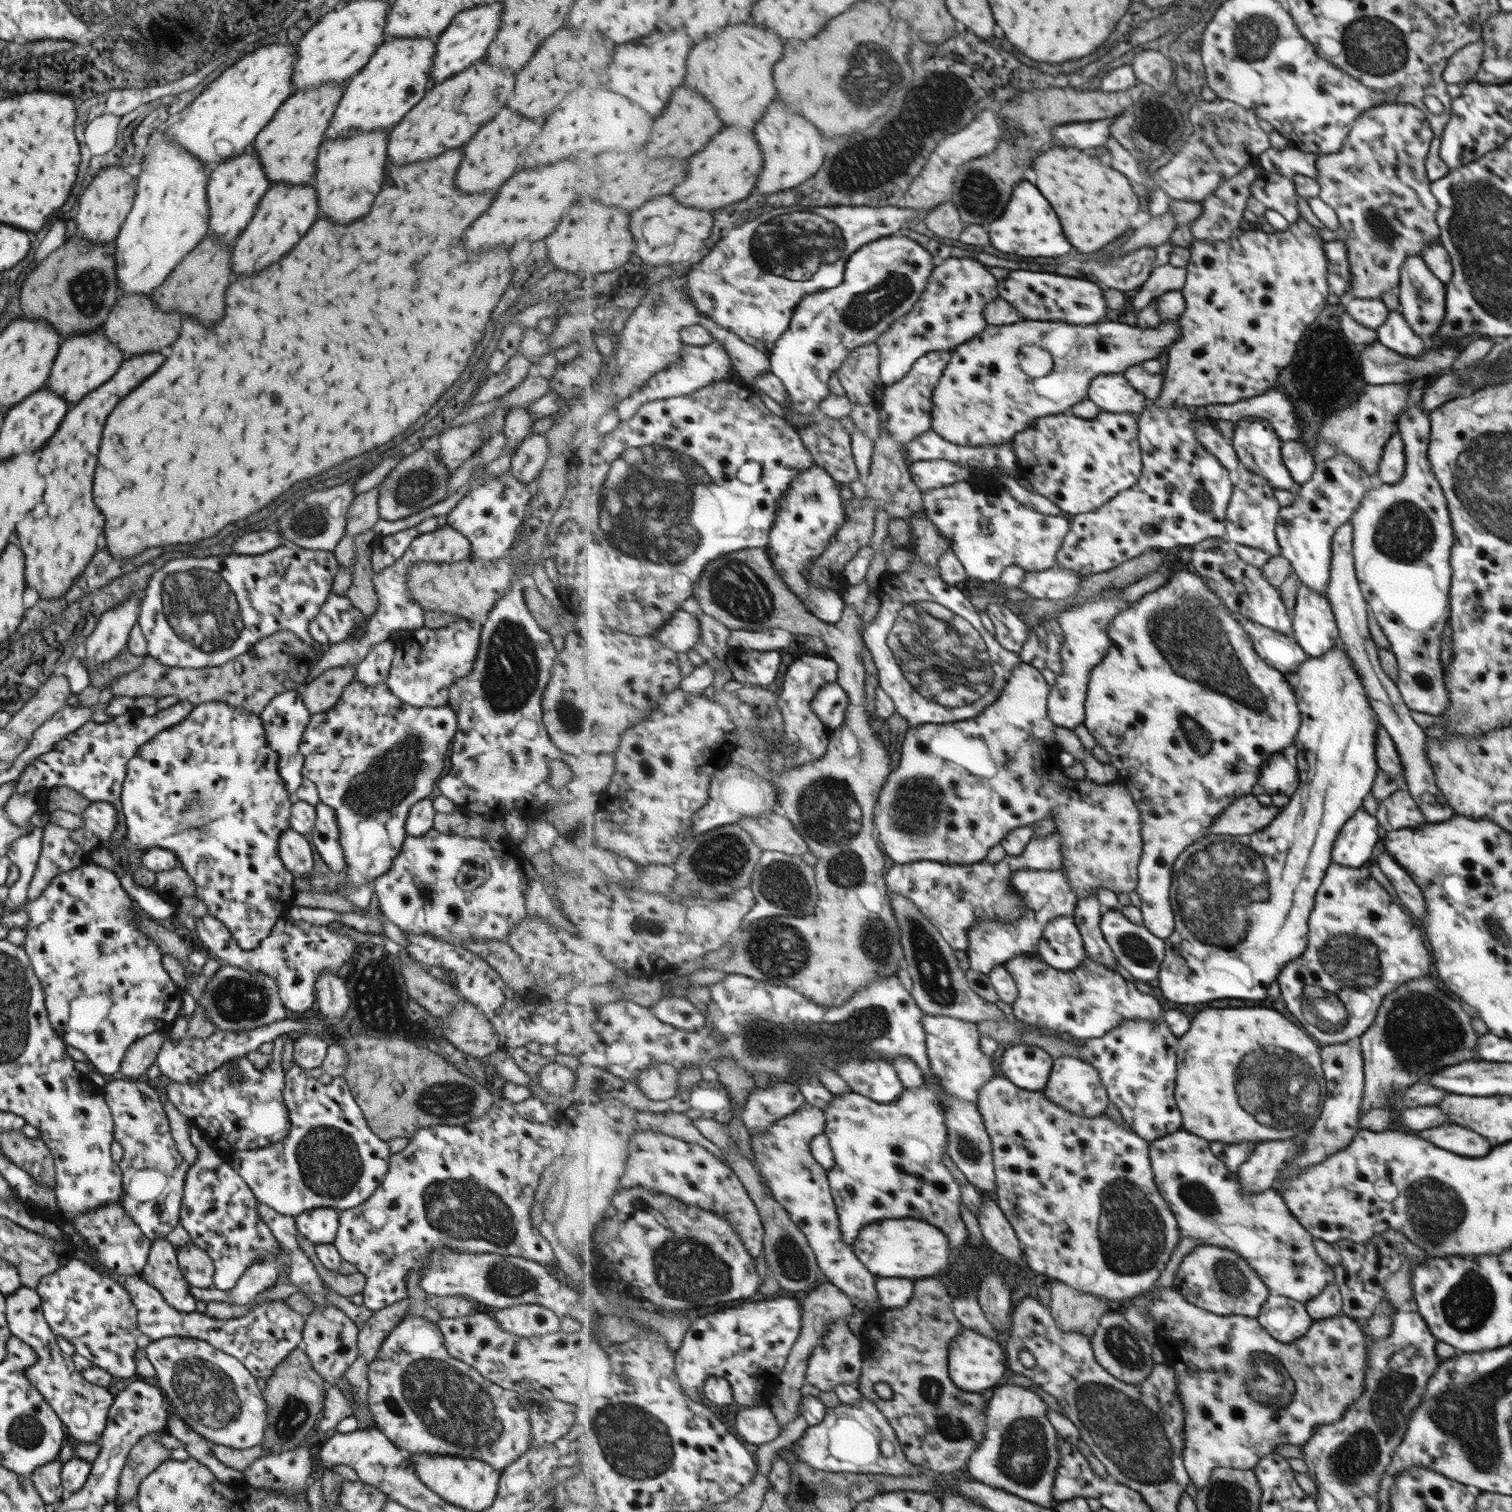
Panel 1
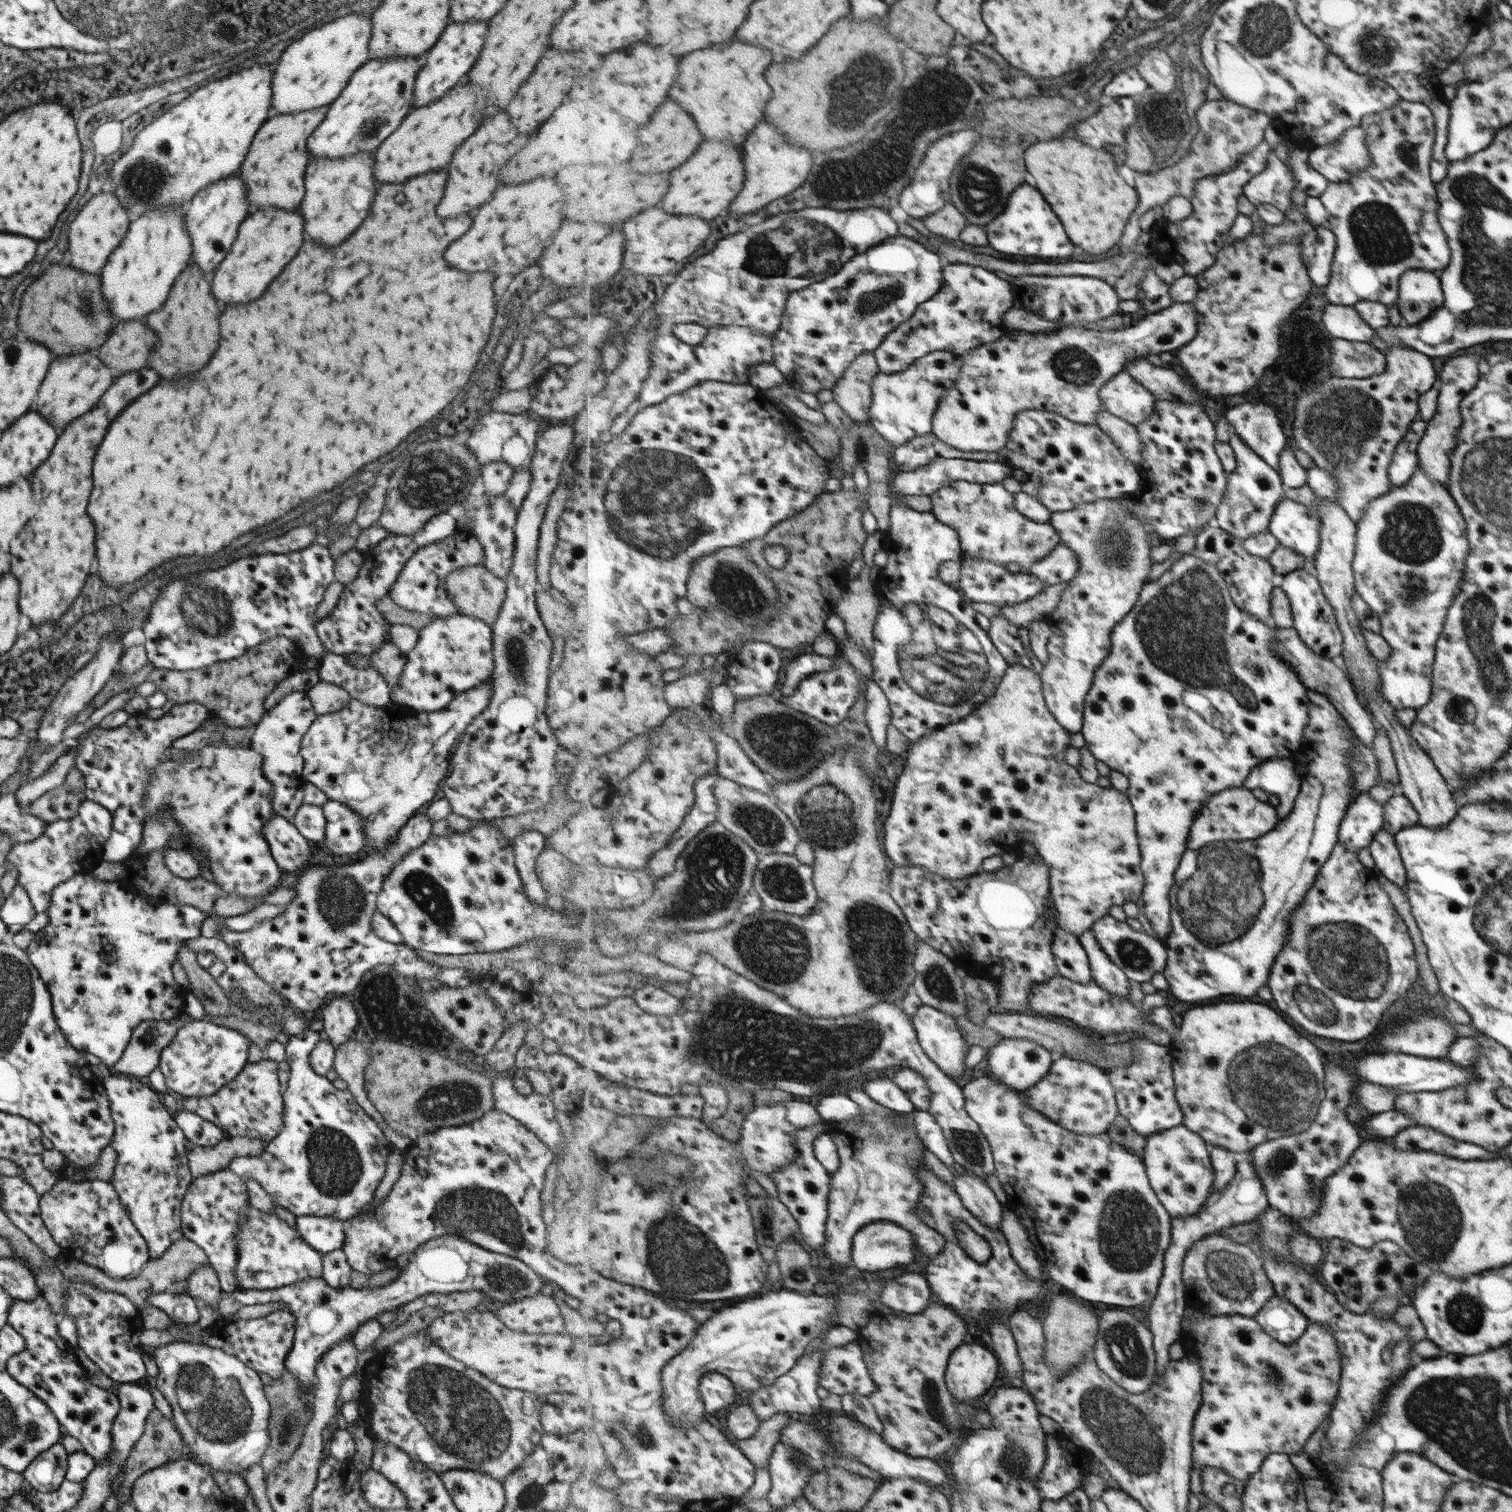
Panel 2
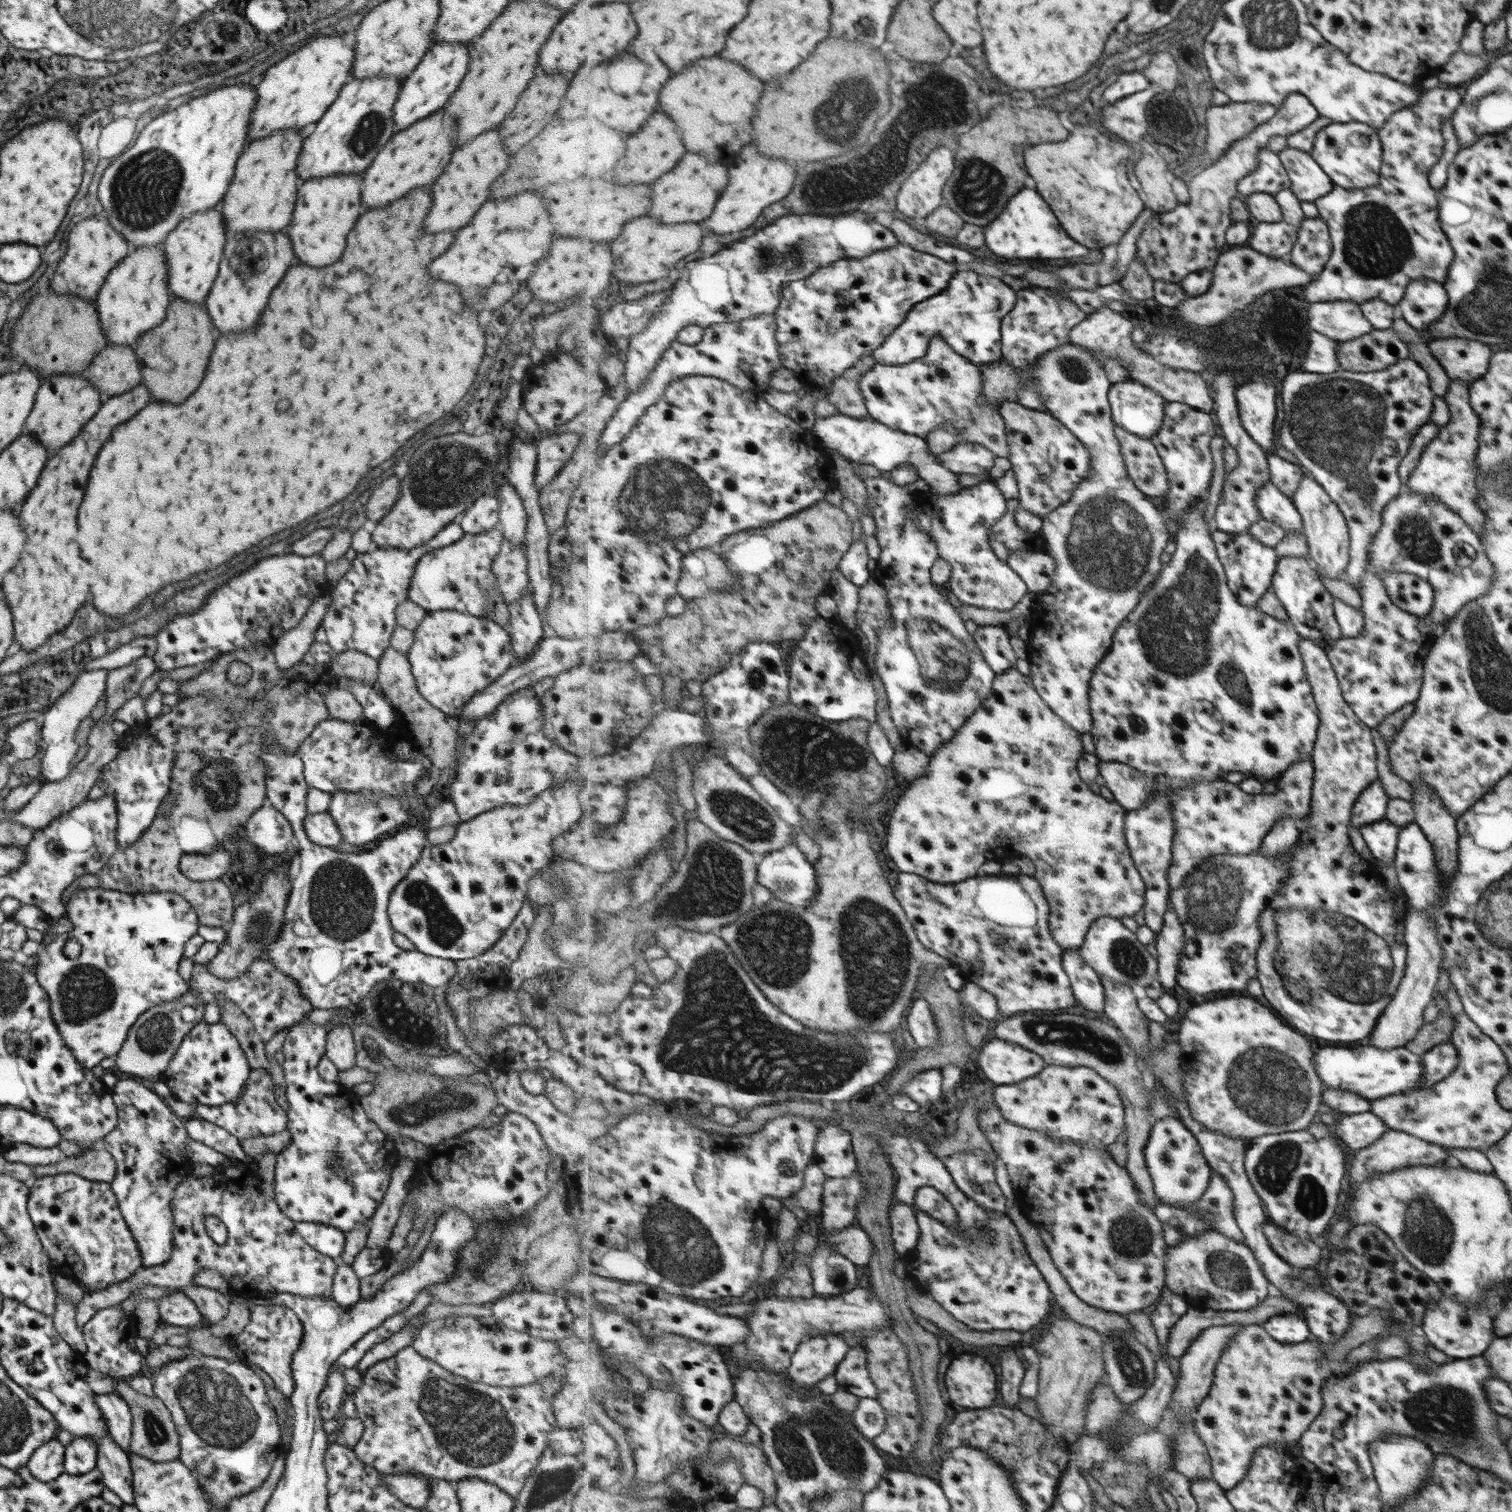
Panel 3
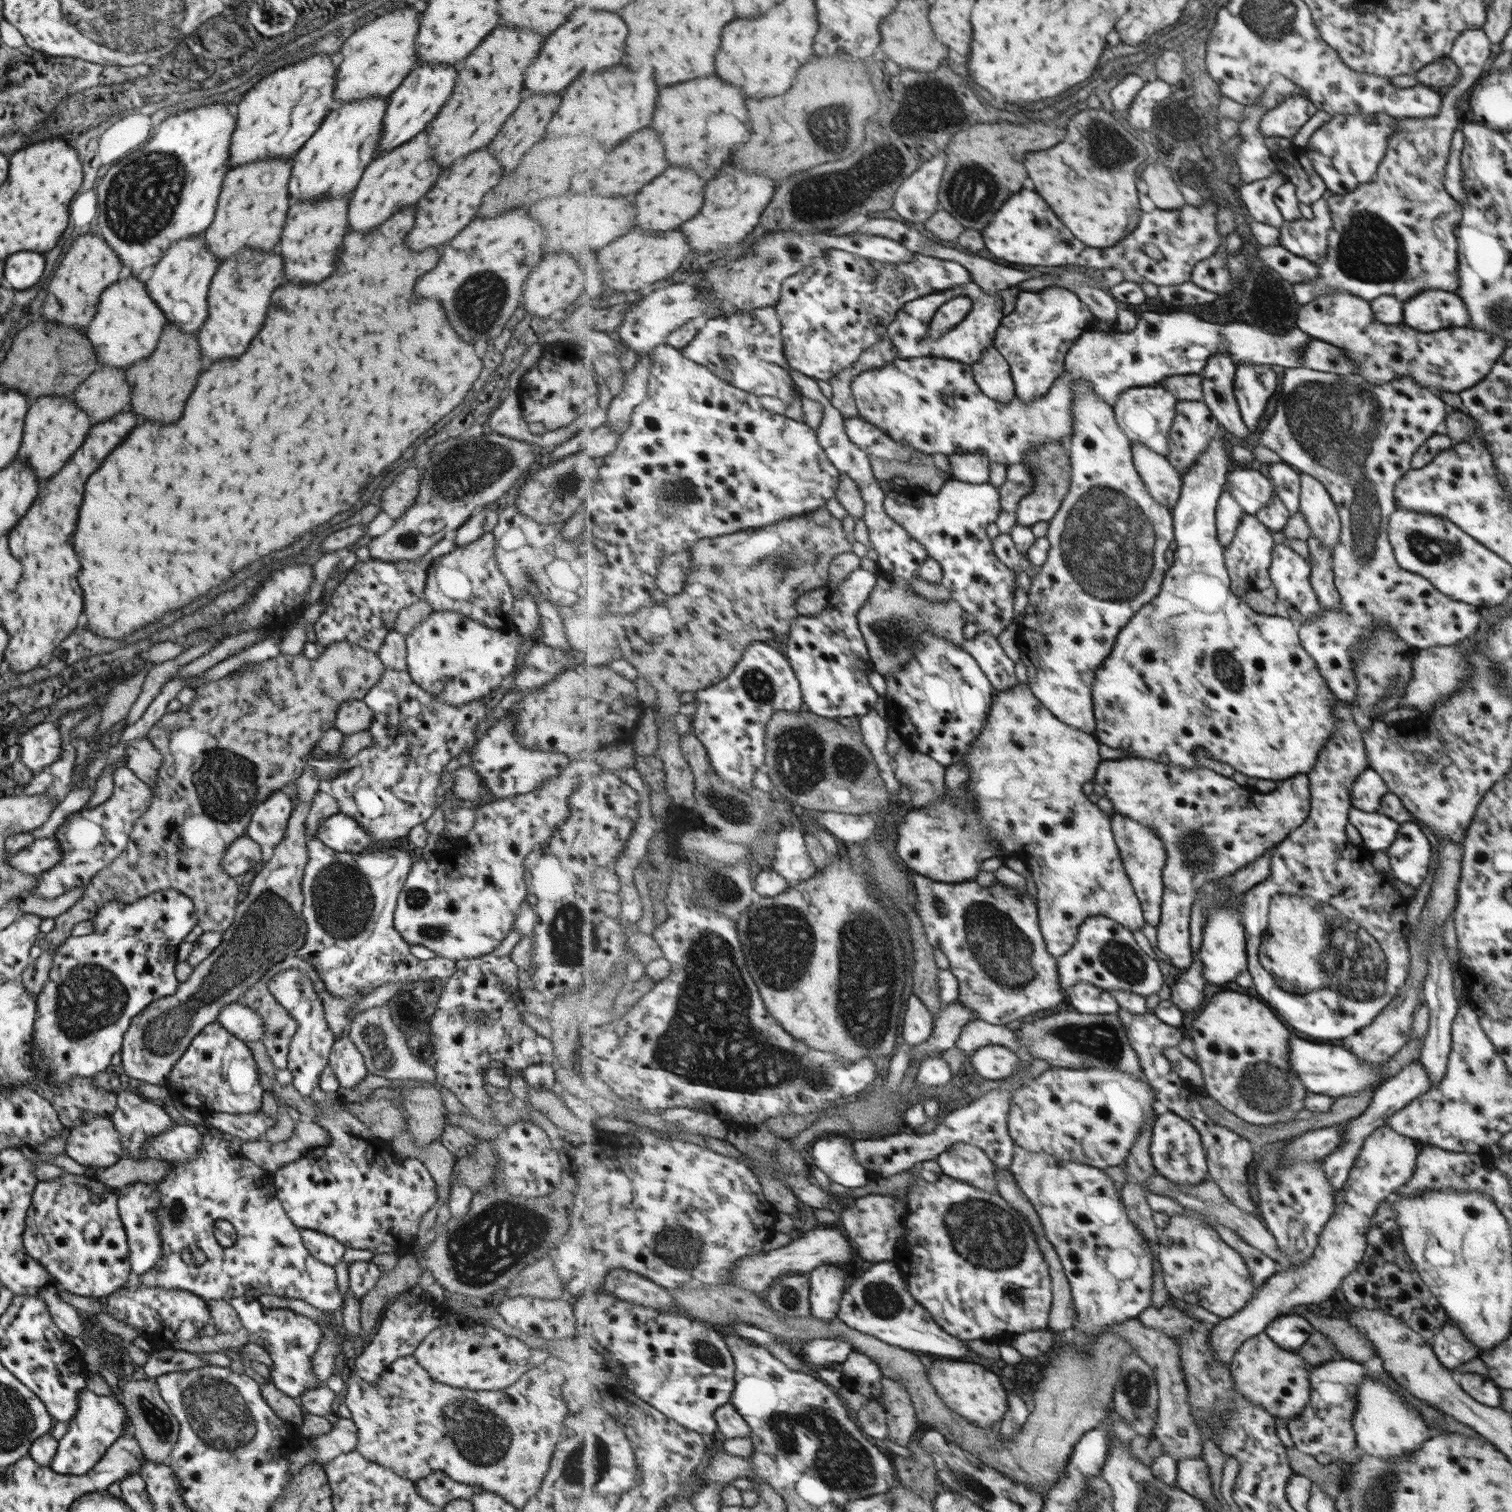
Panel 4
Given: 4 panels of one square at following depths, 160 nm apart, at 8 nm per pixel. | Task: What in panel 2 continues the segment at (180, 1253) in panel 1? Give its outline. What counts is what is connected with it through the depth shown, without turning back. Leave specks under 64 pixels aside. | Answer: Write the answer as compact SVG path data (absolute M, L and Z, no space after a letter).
M203 1265L187 1278L187 1296L200 1306L215 1309L219 1303L221 1292L218 1279L210 1265Z

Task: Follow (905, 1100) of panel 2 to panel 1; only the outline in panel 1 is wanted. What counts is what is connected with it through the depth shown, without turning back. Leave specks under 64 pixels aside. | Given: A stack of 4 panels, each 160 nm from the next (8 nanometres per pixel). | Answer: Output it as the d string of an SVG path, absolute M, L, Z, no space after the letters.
M843 1058L843 1060L845 1062L835 1064L835 1068L852 1086L855 1093L885 1104L898 1101L906 1089L891 1060L882 1058L876 1060Z

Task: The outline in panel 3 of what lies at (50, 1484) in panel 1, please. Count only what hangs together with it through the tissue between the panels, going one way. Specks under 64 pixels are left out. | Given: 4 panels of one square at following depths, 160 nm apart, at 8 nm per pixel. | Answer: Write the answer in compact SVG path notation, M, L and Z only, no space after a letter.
M53 1438L34 1450L26 1467L39 1482L51 1482L64 1472L63 1461L64 1447Z

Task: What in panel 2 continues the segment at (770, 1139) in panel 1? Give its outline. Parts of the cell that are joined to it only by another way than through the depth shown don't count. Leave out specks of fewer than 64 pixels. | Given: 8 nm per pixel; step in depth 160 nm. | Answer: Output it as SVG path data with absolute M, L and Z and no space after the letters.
M817 1123L816 1125L800 1128L796 1132L796 1147L798 1155L791 1164L777 1169L771 1176L776 1185L778 1196L790 1213L800 1224L802 1236L814 1253L824 1254L827 1242L827 1223L830 1216L830 1190L832 1185L832 1173L815 1156L814 1142L829 1128L829 1124Z

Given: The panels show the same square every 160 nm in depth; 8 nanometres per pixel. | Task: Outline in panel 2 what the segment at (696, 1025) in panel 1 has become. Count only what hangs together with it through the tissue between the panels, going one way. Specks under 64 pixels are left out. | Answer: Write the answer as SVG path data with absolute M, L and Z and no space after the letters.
M652 982L640 988L634 996L636 1003L651 1014L675 1017L684 1004L682 999L662 990L657 983Z

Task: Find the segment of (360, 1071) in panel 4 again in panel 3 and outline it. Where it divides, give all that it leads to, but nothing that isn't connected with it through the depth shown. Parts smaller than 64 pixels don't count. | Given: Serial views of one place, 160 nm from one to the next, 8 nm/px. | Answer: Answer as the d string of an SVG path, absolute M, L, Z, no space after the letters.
M347 1025L328 1026L324 1055L338 1071L345 1071L354 1065L354 1042L352 1030Z

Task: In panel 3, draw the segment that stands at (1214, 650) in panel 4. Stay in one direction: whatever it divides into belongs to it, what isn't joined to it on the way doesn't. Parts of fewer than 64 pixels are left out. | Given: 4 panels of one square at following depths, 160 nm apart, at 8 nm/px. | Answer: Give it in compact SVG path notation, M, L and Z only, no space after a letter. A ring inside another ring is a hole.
M1205 499L1190 508L1187 522L1183 522L1177 532L1172 559L1164 563L1151 590L1143 594L1134 612L1118 628L1112 649L1095 669L1090 682L1090 705L1094 717L1094 728L1090 733L1100 762L1128 764L1154 782L1149 804L1143 810L1127 814L1125 822L1131 856L1146 880L1143 911L1147 927L1157 934L1163 931L1171 905L1169 870L1174 863L1175 839L1173 808L1161 788L1197 786L1200 782L1226 779L1230 772L1251 772L1276 780L1298 760L1310 758L1317 728L1321 724L1305 664L1298 650L1301 636L1290 622L1273 618L1256 607L1245 606L1231 591L1212 532L1203 519ZM1201 698L1209 698L1221 708L1223 729L1219 733L1213 734L1201 728L1195 720L1193 704Z

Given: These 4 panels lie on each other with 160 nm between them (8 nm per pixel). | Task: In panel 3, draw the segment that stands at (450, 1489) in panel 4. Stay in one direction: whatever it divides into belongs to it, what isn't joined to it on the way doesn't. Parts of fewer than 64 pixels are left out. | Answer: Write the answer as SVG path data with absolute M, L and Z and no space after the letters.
M380 1473L380 1480L395 1498L411 1508L423 1508L428 1499L426 1478L413 1474L392 1475Z

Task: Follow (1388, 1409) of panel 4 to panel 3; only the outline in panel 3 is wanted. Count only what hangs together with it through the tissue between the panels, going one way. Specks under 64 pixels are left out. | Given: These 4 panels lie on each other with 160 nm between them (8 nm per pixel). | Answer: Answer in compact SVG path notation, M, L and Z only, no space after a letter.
M1384 1434L1378 1440L1371 1442L1369 1458L1373 1465L1379 1500L1388 1506L1400 1504L1408 1496L1416 1494L1416 1490L1420 1490L1424 1486L1424 1480L1430 1476L1434 1462L1434 1454L1426 1447L1425 1442L1400 1434Z

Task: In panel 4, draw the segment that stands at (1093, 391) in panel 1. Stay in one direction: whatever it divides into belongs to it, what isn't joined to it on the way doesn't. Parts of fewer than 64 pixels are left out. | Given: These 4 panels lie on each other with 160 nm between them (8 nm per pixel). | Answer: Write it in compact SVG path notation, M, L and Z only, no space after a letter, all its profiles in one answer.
M1162 386L1131 388L1125 390L1114 406L1119 426L1132 444L1143 443L1161 456L1169 456L1170 432L1177 416L1178 402L1181 401L1171 391Z

